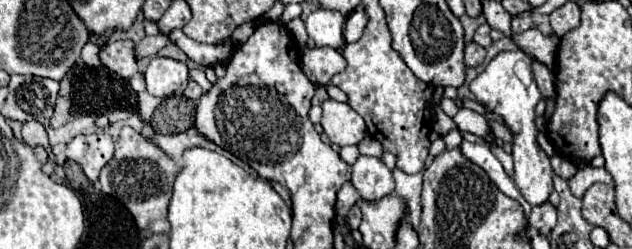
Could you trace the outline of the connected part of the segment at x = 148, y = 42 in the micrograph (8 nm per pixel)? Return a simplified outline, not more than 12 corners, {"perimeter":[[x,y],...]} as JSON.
{"perimeter":[[164,33],[144,37],[136,45],[136,57],[156,55],[162,47],[172,45]]}

